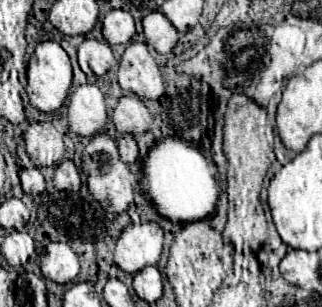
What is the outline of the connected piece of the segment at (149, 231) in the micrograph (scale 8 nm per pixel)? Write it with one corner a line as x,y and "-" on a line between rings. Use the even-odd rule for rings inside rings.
144,222
138,226
130,224
122,230
116,242
114,262
130,274
142,270
142,266
156,266
160,260
162,244
164,234
156,222

